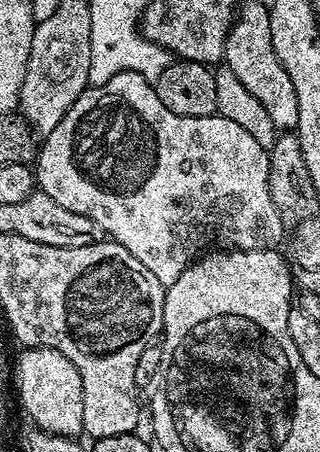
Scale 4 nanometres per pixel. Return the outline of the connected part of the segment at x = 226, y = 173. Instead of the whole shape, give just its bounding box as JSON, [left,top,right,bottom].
[33,72,285,286]

